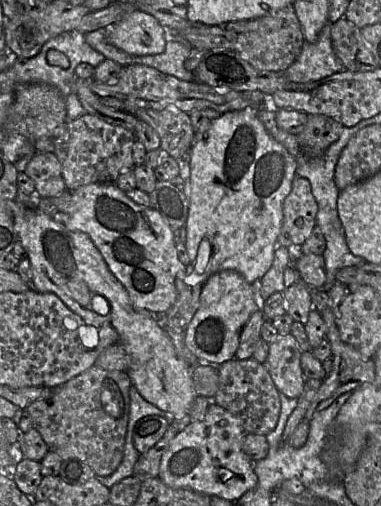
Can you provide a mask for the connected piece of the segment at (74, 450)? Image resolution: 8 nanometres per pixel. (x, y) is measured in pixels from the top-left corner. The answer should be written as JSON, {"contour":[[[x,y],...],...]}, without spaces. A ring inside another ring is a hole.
{"contour":[[[92,366],[54,387],[48,397],[32,402],[26,412],[49,451],[56,453],[63,461],[76,459],[86,463],[97,477],[109,476],[118,468],[124,455],[131,386],[127,372]]]}

